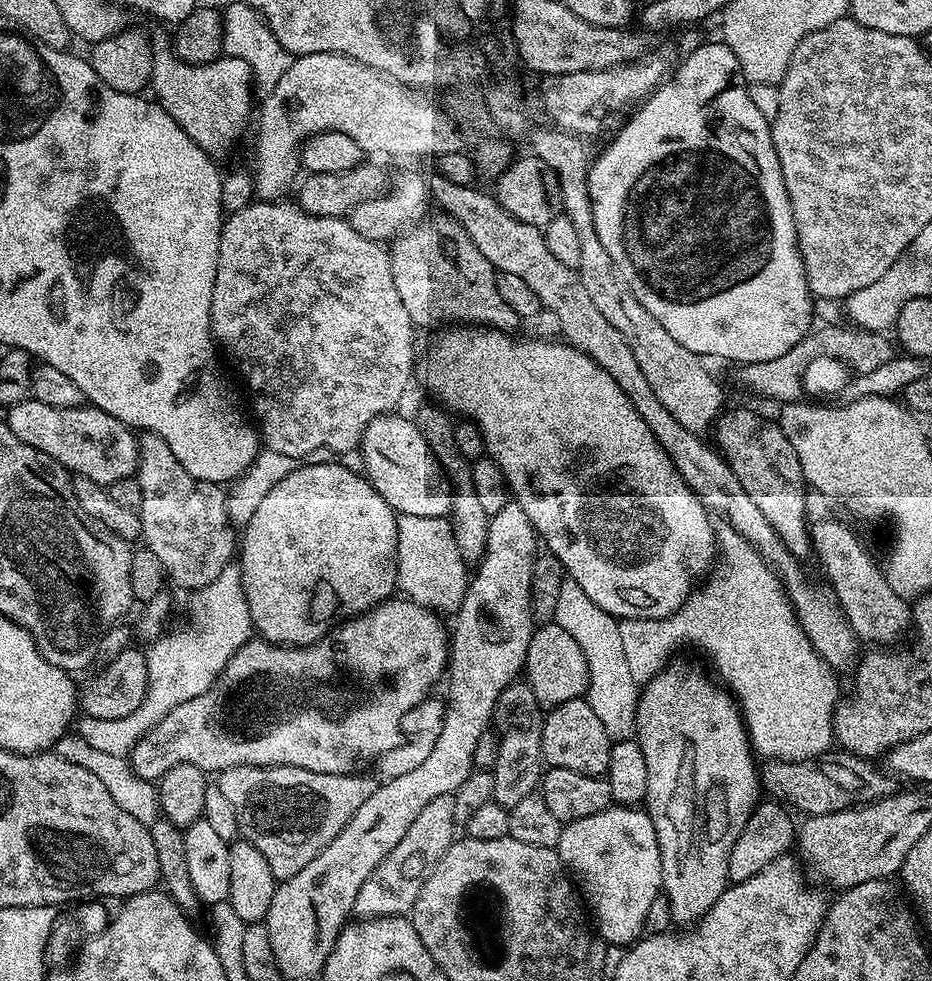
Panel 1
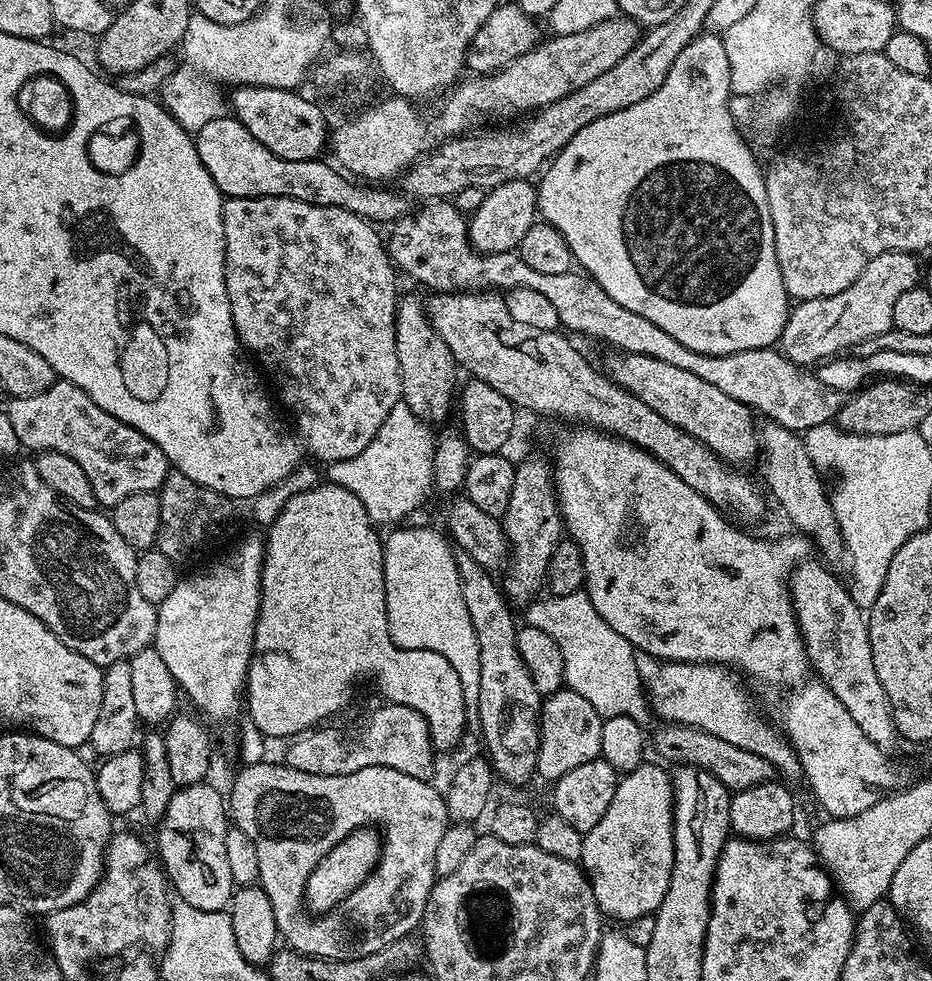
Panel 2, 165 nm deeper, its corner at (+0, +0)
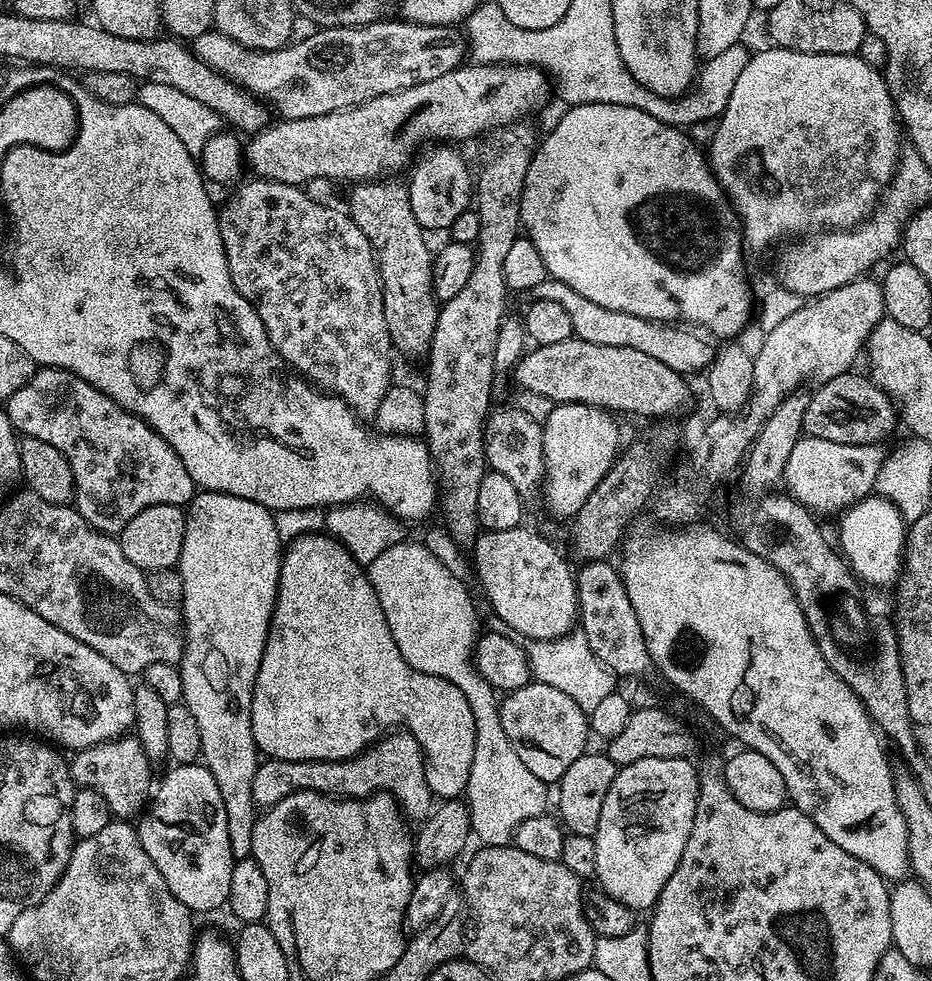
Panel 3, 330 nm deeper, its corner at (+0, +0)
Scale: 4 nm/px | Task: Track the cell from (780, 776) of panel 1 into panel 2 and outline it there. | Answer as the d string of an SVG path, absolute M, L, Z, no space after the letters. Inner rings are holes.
M667 722L659 725L656 737L651 737L650 744L656 747L656 752L661 756L661 761L672 766L683 766L693 764L695 768L706 770L726 786L729 793L735 794L746 790L750 786L765 784L767 780L773 779L774 769L772 763L759 754L754 754L742 746L734 746L725 742L722 738L714 738L714 734L706 734L701 728L691 728L685 724L670 724Z

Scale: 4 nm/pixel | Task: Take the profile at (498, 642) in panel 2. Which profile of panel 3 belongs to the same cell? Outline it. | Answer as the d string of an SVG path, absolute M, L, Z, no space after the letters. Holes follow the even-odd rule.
M528 122L506 124L495 129L487 137L488 149L484 152L484 165L474 180L474 211L482 222L480 238L474 248L476 261L470 270L470 278L466 278L466 286L454 294L454 298L443 301L439 305L438 322L434 326L434 338L430 342L430 350L426 357L428 363L428 385L422 388L424 398L424 431L423 439L432 456L432 463L438 473L442 485L442 512L444 508L444 524L452 535L452 540L460 548L471 549L476 537L482 529L478 522L478 486L482 486L482 478L486 471L484 459L484 422L490 415L492 402L492 382L498 371L495 368L495 340L498 338L500 323L506 317L504 307L508 304L510 293L502 278L502 265L510 246L521 239L522 194L526 174L530 170L532 153L538 144L538 135Z

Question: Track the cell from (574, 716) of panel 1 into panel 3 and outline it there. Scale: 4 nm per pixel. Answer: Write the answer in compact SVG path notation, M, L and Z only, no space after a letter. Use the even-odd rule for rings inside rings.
M533 682L507 693L500 702L500 717L502 730L506 730L506 738L510 738L510 746L514 746L518 758L522 758L522 763L533 772L534 778L543 780L549 786L559 782L562 774L566 774L568 767L573 762L578 762L578 758L584 755L589 747L590 729L587 715L580 709L578 702L570 698L570 694L562 694L562 690L554 690L554 686Z

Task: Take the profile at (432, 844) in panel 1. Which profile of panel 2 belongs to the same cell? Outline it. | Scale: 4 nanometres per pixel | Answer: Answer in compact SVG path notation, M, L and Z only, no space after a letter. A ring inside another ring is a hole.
M283 762L244 764L241 769L232 780L232 793L227 793L226 808L231 823L241 828L250 837L250 842L254 842L254 850L258 850L258 886L266 898L270 898L277 933L287 947L303 956L317 956L323 960L353 960L374 954L421 927L430 890L438 879L434 870L434 854L450 823L448 802L441 789L439 792L428 780L410 778L410 774L402 774L402 770L390 770L386 766L366 766L362 770L354 770L354 774L341 776L306 774L289 768ZM328 807L336 808L341 833L379 826L382 829L382 847L380 860L366 882L362 882L362 886L351 892L337 908L313 918L304 907L304 891L310 874L329 850L327 843L320 844L319 836L320 808Z

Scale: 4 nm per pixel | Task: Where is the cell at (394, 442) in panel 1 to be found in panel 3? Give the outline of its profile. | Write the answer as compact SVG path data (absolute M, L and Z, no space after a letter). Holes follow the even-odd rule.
M527 526L510 530L481 531L476 537L476 576L484 587L484 596L492 607L492 612L517 637L529 640L553 640L573 631L578 624L578 601L576 599L576 577L573 569L568 569L564 556L548 540L543 540Z

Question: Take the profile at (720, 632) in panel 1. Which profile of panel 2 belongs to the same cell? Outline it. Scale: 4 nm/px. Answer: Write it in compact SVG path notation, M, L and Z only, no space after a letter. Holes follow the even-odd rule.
M645 652L636 653L636 665L651 711L655 715L657 712L661 721L701 728L706 730L706 734L714 734L714 738L742 746L770 761L777 773L785 772L792 776L800 772L796 751L775 727L772 729L758 713L752 712L748 692L740 685L741 677L731 667L723 664L679 664L673 660L660 660Z

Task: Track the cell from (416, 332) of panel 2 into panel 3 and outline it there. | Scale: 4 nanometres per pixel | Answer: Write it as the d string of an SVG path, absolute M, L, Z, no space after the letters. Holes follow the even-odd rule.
M381 178L357 183L353 188L356 189L348 196L346 211L376 251L382 306L392 347L397 353L427 357L440 313L438 301L432 293L434 252L424 241L425 229L421 228L418 218L414 218L408 185L400 178Z

